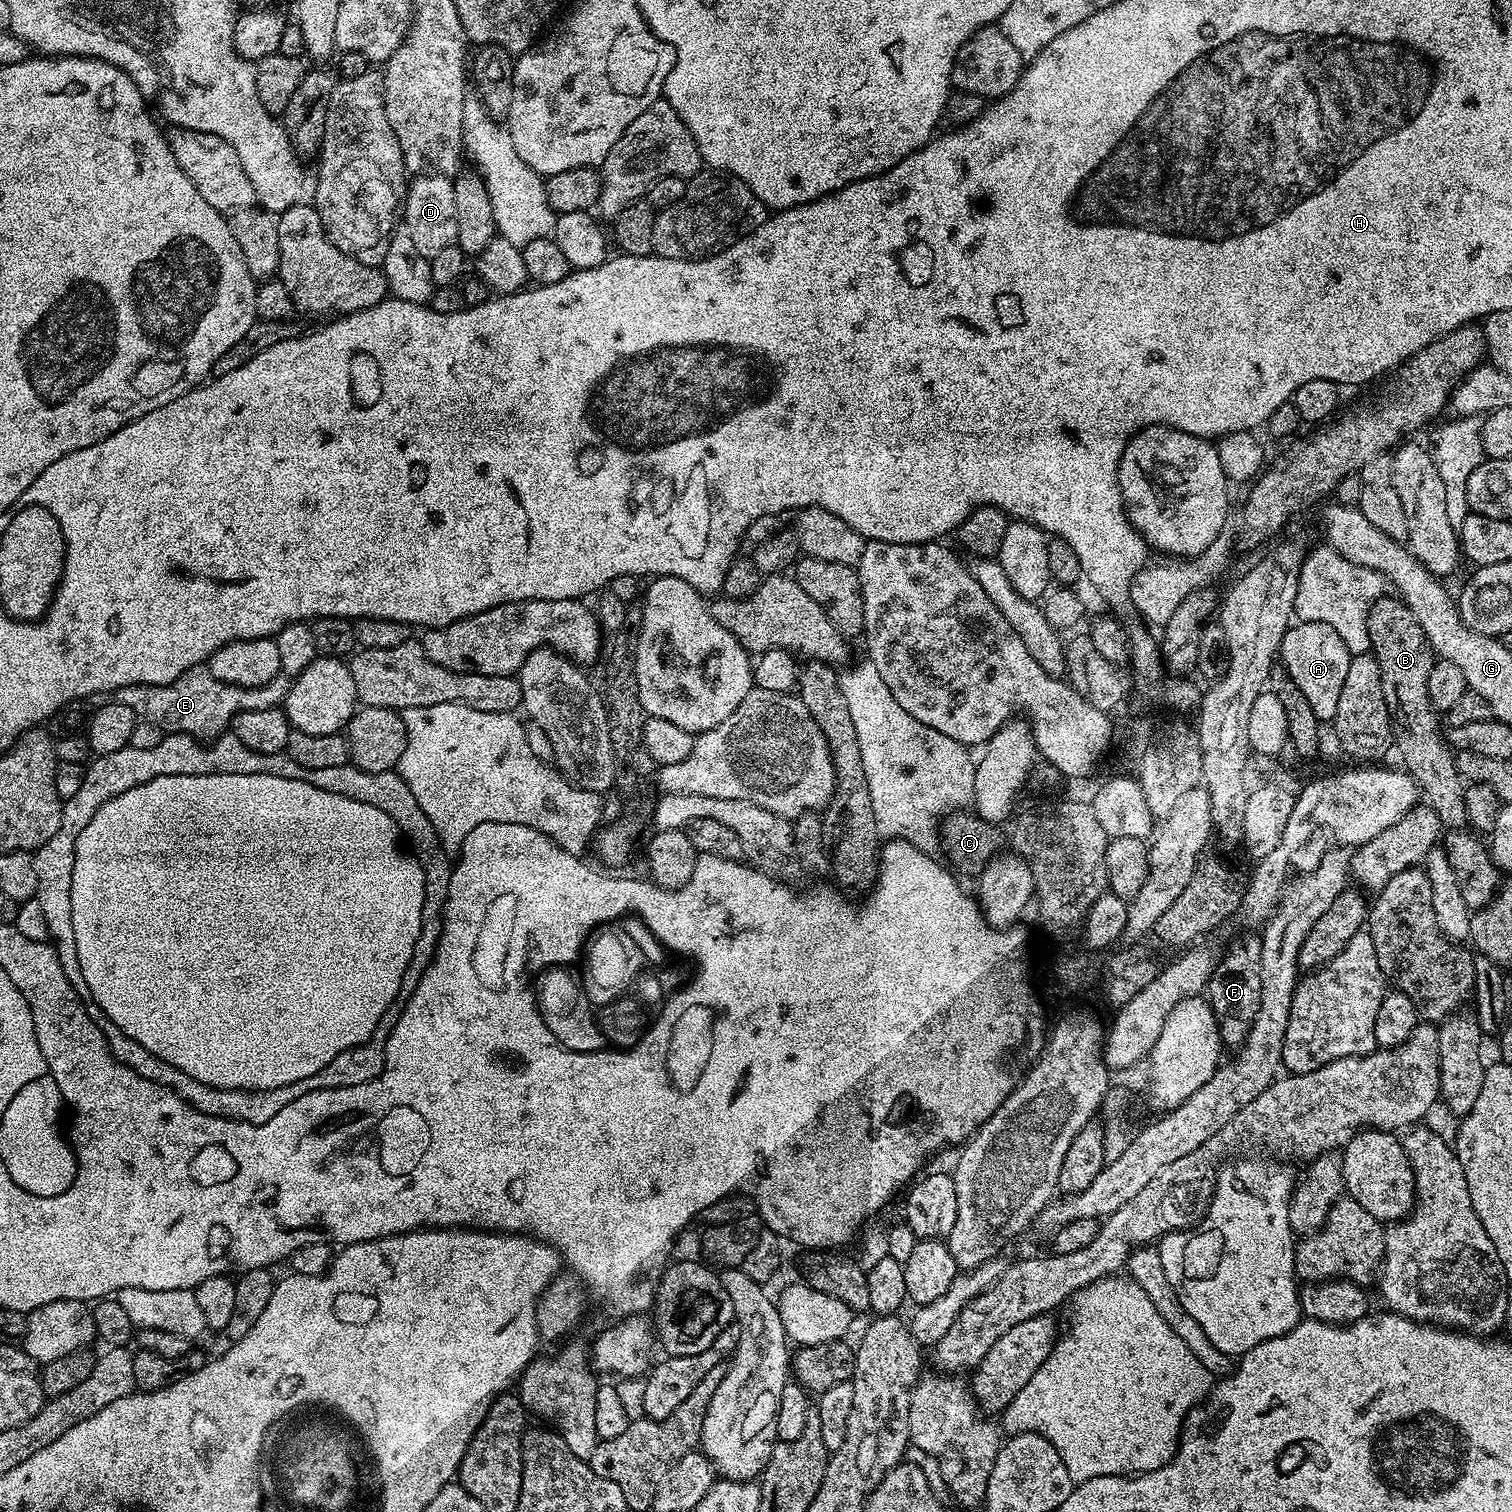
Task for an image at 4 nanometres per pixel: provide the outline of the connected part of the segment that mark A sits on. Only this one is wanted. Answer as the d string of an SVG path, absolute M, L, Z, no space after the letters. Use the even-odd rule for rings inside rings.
M1326 622L1293 623L1280 639L1279 663L1302 690L1320 722L1331 722L1334 718L1338 710L1338 694L1342 694L1342 682L1346 682L1346 670L1350 670L1352 658L1352 653L1346 650L1346 642L1338 638L1338 630Z

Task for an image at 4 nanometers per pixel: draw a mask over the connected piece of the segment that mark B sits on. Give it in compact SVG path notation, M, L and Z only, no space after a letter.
M1385 594L1374 602L1368 615L1368 637L1372 643L1370 655L1378 662L1382 674L1382 698L1386 698L1388 716L1392 720L1395 751L1400 751L1400 760L1405 764L1401 765L1416 781L1419 791L1428 795L1427 803L1438 814L1441 825L1452 830L1463 829L1468 824L1464 805L1466 781L1456 769L1453 749L1446 743L1442 728L1440 732L1440 724L1436 721L1438 712L1432 707L1426 690L1434 663L1426 634L1404 601Z

